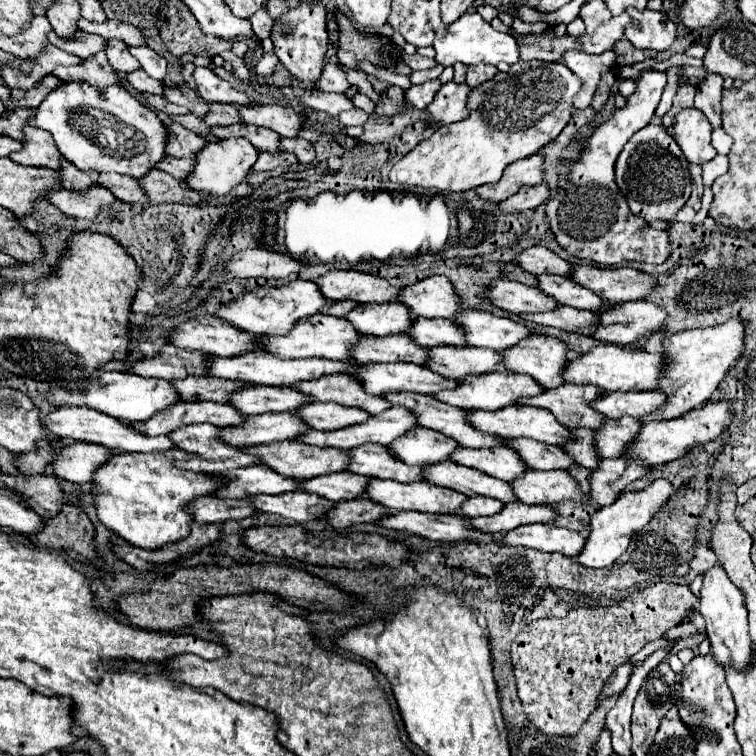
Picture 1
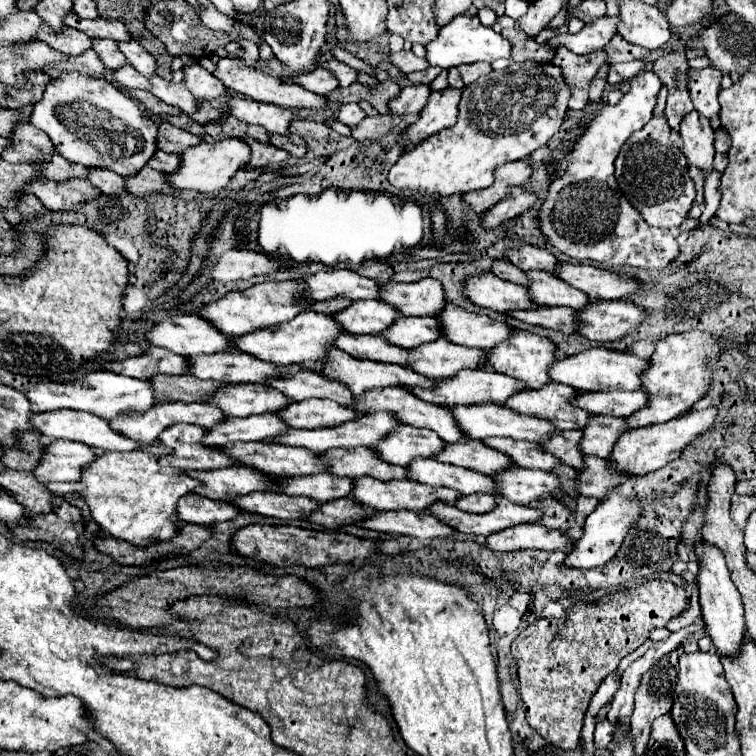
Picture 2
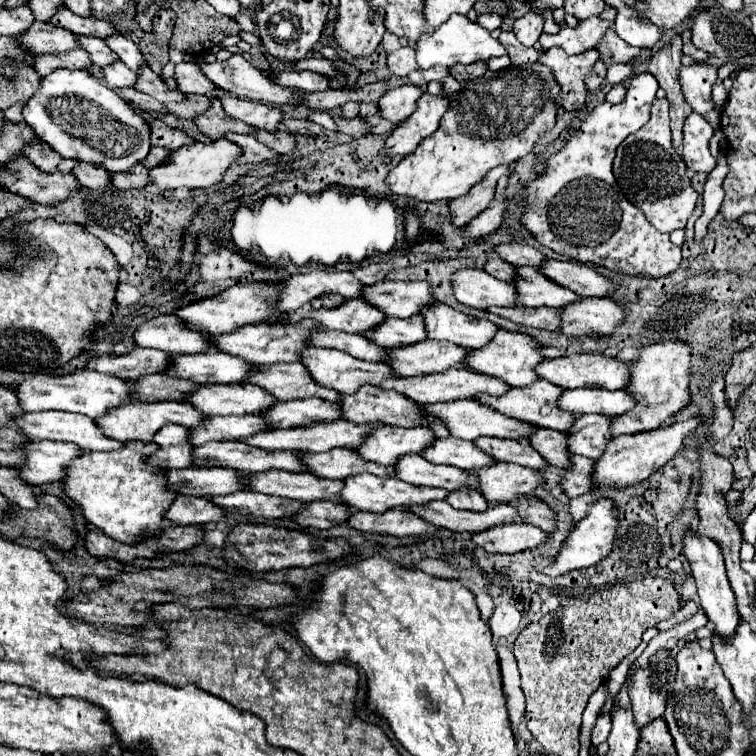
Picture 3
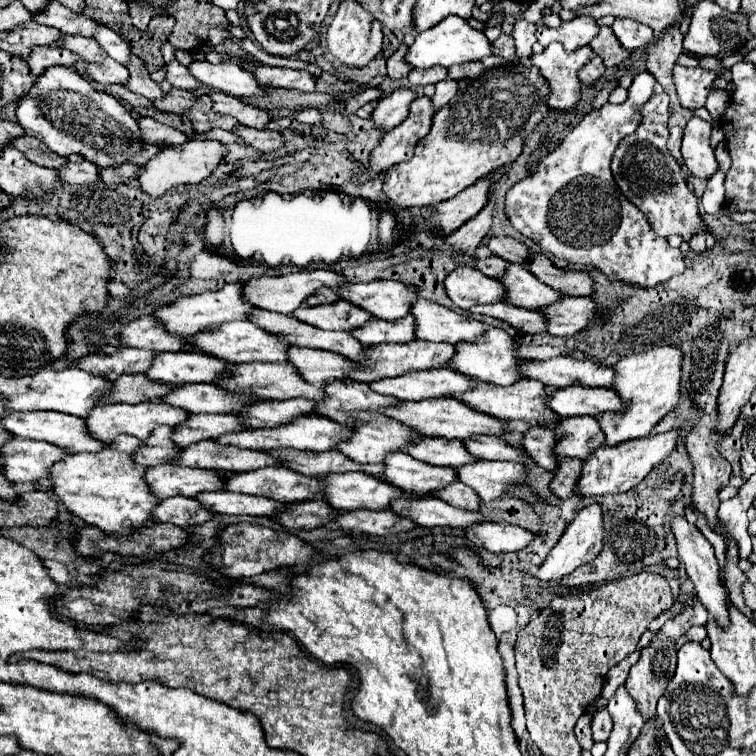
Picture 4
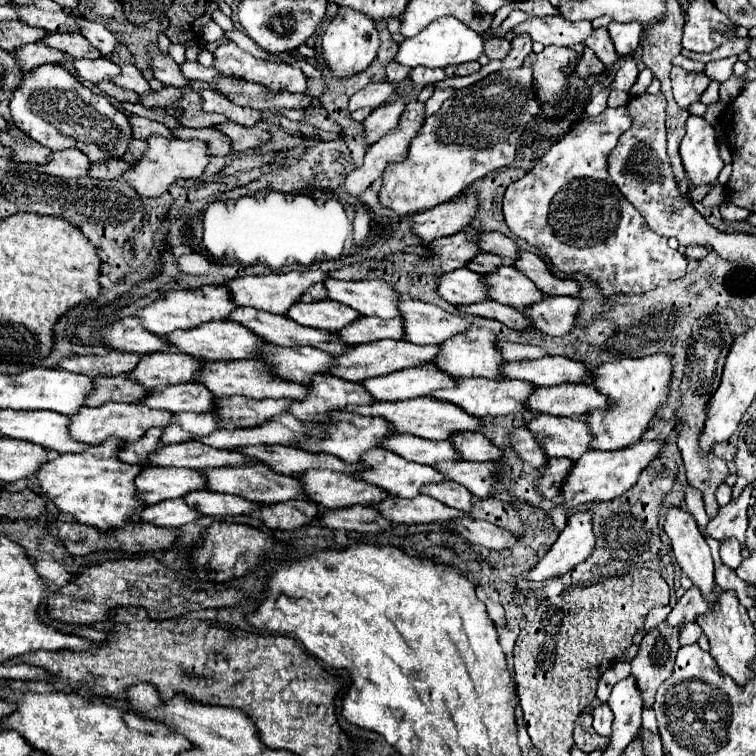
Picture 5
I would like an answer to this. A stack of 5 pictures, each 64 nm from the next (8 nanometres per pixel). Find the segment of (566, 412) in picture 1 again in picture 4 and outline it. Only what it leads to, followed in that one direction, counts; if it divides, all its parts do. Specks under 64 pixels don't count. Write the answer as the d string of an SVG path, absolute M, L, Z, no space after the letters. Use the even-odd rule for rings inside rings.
M522 378L522 380L518 380L516 384L510 384L510 386L496 386L496 384L490 384L490 382L478 382L472 390L454 394L456 400L464 402L472 410L494 416L494 418L500 418L500 420L520 418L520 420L530 422L532 426L556 424L556 420L560 420L560 418L554 412L548 412L548 408L544 408L544 396L548 396L548 390L542 384L536 384L536 380L528 380L528 378Z

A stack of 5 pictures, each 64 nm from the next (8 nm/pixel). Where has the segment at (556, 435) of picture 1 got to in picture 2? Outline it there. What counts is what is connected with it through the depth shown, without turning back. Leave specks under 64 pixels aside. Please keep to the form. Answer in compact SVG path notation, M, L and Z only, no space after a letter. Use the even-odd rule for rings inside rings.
M456 404L448 406L448 410L454 416L454 422L460 428L460 432L474 440L484 440L488 436L506 436L512 440L536 442L542 436L550 436L554 432L552 424L544 424L544 420L536 420L534 416L516 416L516 412L508 412L508 408L498 404L470 404L470 406Z

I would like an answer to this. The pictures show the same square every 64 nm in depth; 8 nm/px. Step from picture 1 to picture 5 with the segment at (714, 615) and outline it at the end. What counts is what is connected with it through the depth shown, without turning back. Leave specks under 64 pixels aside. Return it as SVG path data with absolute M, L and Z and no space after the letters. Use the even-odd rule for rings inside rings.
M670 506L664 518L664 532L670 538L670 546L674 552L674 558L678 562L678 566L684 570L684 574L704 592L704 596L708 596L710 604L714 604L718 600L718 590L716 590L716 582L714 582L714 562L710 556L710 548L702 536L702 532L698 530L698 524L694 520L694 516L690 512L686 512L684 508L678 506Z

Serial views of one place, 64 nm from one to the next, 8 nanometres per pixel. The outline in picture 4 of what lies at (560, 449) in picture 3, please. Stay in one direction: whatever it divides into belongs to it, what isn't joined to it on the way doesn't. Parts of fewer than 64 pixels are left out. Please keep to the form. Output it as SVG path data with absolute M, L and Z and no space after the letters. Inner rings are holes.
M530 426L524 432L522 438L522 448L524 452L544 470L554 470L556 468L556 456L552 456L552 444L556 442L556 436L552 436L552 432L548 432L548 428L540 428L540 426Z

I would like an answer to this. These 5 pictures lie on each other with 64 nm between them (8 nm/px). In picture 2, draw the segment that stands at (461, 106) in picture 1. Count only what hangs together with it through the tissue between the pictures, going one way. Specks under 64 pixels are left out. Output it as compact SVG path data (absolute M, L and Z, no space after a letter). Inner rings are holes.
M446 88L442 92L432 92L428 96L426 106L420 110L420 118L410 124L404 134L396 140L398 146L410 148L424 138L440 132L442 128L448 128L450 124L456 122L456 112L458 112L458 102L460 102L460 90Z

